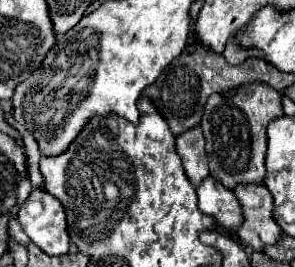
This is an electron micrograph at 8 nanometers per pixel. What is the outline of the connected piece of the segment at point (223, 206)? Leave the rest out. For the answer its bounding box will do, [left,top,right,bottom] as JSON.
[197,175,241,231]

